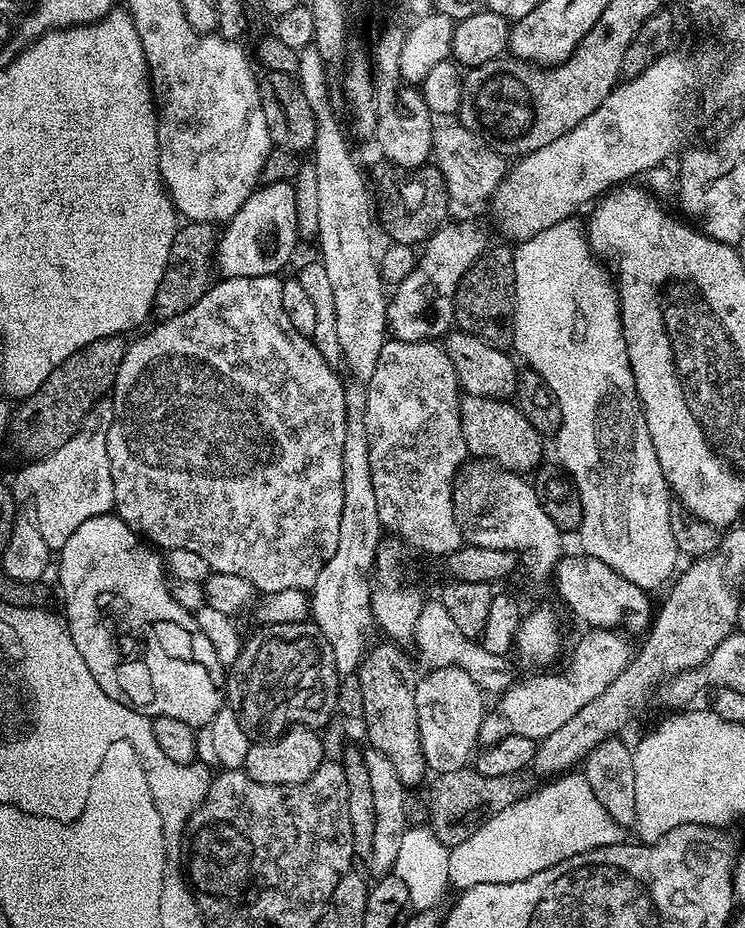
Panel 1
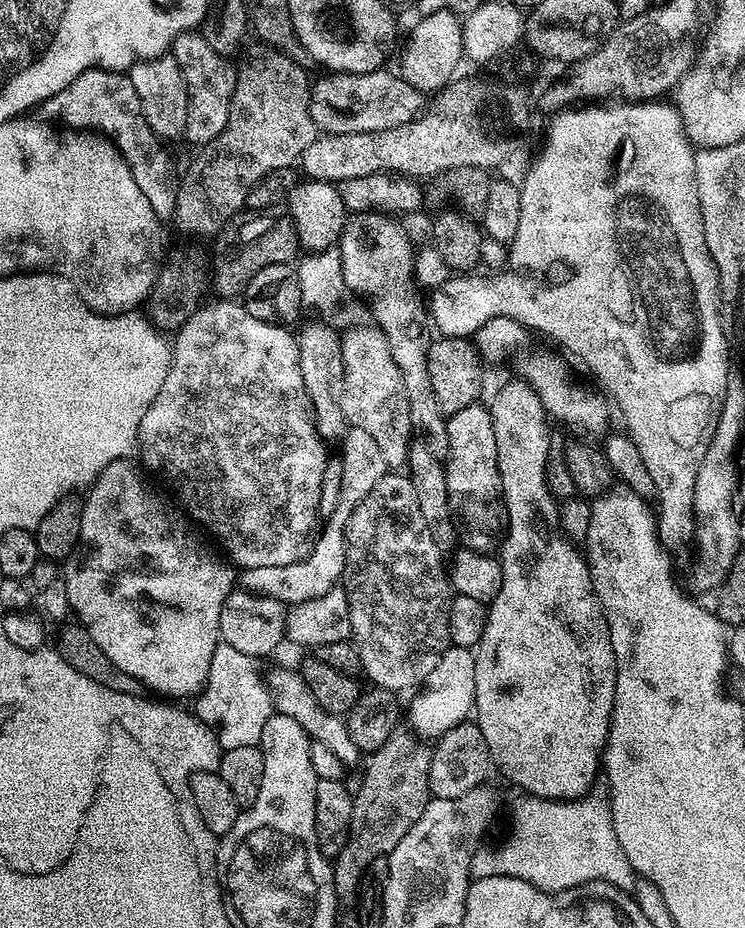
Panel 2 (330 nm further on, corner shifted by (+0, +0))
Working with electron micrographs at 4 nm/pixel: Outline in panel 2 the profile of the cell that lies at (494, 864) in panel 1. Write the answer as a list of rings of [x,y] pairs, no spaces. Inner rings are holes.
[[[525,795],[524,800],[516,804],[512,812],[512,829],[508,837],[497,848],[481,847],[472,856],[471,875],[509,876],[522,878],[522,882],[530,882],[542,892],[564,892],[586,882],[605,880],[614,886],[625,890],[634,884],[634,873],[629,866],[626,854],[622,854],[621,847],[616,840],[612,840],[612,824],[608,824],[608,812],[604,812],[604,804],[600,798],[578,798],[576,800],[547,800],[541,796]]]

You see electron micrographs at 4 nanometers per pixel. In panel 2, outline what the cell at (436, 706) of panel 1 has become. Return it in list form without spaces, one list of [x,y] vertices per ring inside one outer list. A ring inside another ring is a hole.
[[[449,646],[440,655],[440,661],[415,693],[412,705],[406,708],[406,720],[411,731],[421,738],[438,738],[454,726],[469,719],[476,703],[474,690],[474,662],[476,654],[470,648]],[[421,691],[421,692],[420,692]],[[420,692],[420,693],[419,693]],[[412,723],[412,724],[411,724]]]

